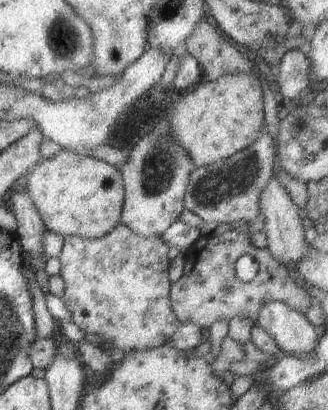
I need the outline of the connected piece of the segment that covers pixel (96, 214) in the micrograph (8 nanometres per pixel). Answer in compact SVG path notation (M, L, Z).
M61 150L52 158L41 159L23 185L45 228L62 238L102 238L120 223L124 204L121 173L114 166L96 158L80 158Z

